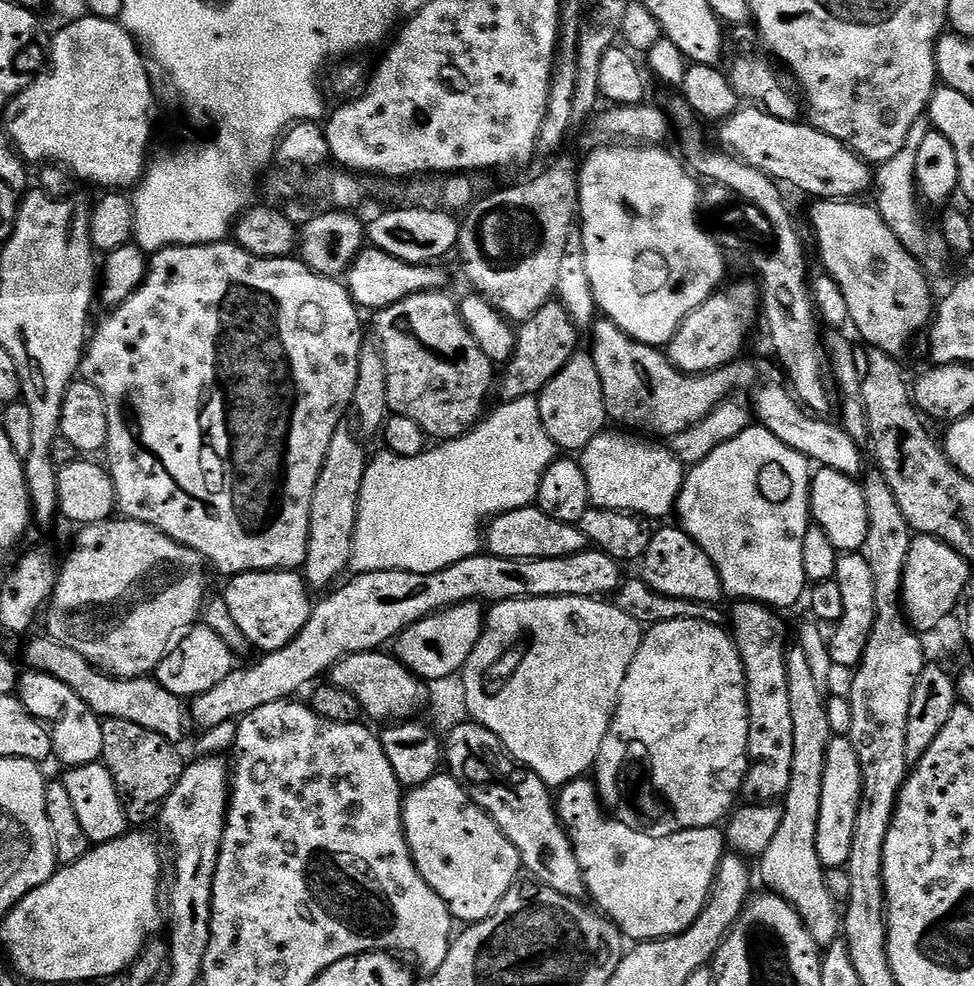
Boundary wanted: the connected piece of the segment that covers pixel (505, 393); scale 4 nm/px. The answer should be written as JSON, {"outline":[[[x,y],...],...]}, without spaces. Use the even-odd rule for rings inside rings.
{"outline":[[[549,302],[534,314],[526,323],[519,325],[516,332],[516,350],[514,355],[503,367],[501,378],[499,375],[496,392],[505,400],[517,400],[528,396],[539,395],[556,374],[568,362],[576,351],[581,333],[570,314],[559,302]]]}

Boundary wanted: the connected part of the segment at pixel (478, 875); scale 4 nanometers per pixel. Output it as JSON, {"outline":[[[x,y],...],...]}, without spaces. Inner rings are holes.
{"outline":[[[437,774],[430,777],[425,784],[420,784],[417,788],[411,789],[403,797],[402,800],[402,821],[403,821],[403,832],[404,841],[408,844],[408,853],[412,856],[413,863],[416,864],[416,870],[418,874],[423,878],[426,883],[433,888],[438,894],[438,898],[444,900],[444,905],[448,907],[448,912],[452,915],[453,921],[459,922],[461,925],[471,926],[482,922],[488,915],[495,910],[497,906],[504,901],[504,896],[510,891],[513,884],[517,883],[518,877],[516,876],[519,872],[522,872],[522,865],[520,862],[520,855],[518,850],[512,845],[511,842],[506,838],[506,834],[502,834],[502,830],[498,830],[498,826],[495,822],[489,818],[479,806],[476,805],[469,798],[468,795],[462,790],[462,786],[453,776],[447,774]]]}

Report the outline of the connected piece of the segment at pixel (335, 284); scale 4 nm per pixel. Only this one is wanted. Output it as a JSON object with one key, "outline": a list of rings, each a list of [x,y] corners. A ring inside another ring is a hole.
{"outline":[[[221,242],[219,244],[202,244],[199,246],[177,246],[174,248],[163,248],[161,252],[155,253],[147,261],[144,273],[144,282],[136,289],[136,293],[128,300],[111,309],[112,312],[100,325],[95,325],[90,339],[86,344],[86,351],[82,361],[82,372],[85,377],[95,386],[98,394],[102,394],[102,402],[106,406],[106,430],[108,431],[108,443],[106,445],[106,467],[112,474],[112,481],[116,487],[116,507],[121,517],[137,520],[143,524],[149,524],[157,528],[162,534],[170,537],[175,544],[180,544],[192,552],[196,552],[200,559],[207,562],[213,569],[224,575],[224,578],[240,576],[244,572],[282,572],[285,570],[303,569],[308,557],[308,539],[310,538],[310,502],[314,502],[314,486],[318,486],[318,474],[322,474],[322,466],[326,462],[326,450],[330,450],[330,438],[340,427],[344,416],[352,406],[354,398],[354,386],[358,386],[358,358],[360,347],[366,343],[364,328],[360,325],[361,309],[357,308],[352,300],[352,295],[347,287],[339,279],[319,276],[316,272],[304,265],[299,258],[287,260],[267,260],[250,254],[244,248],[239,248],[234,242]]]}

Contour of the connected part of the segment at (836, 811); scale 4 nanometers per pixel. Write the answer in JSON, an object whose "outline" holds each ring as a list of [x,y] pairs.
{"outline":[[[833,735],[828,742],[826,764],[822,770],[822,794],[816,823],[816,854],[825,869],[844,868],[848,863],[861,792],[860,767],[854,748],[843,735]]]}

